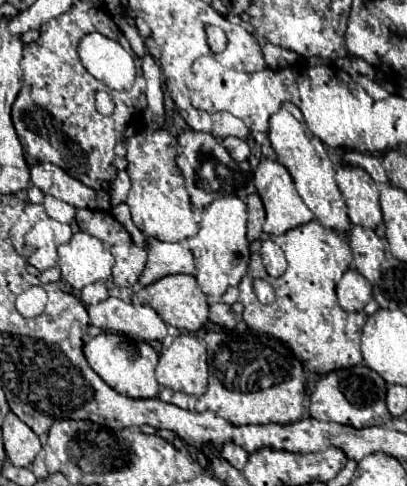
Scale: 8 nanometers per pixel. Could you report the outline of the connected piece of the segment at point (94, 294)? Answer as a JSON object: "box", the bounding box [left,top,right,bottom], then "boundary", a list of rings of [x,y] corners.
{"box":[82,283,108,305],"boundary":[[[90,283],[82,289],[82,301],[86,305],[94,305],[94,303],[100,303],[104,299],[108,299],[108,291],[106,291],[104,283]]]}

